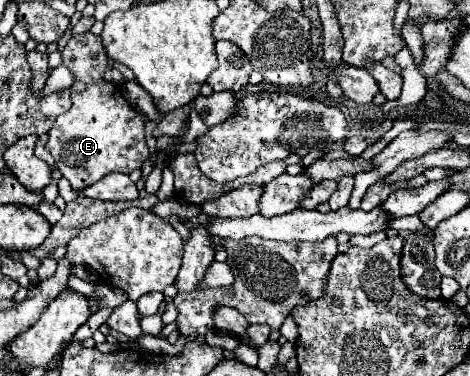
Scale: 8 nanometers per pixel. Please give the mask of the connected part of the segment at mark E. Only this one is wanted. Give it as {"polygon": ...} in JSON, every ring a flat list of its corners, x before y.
{"polygon":[[92,32,72,36,62,50,62,58,76,74,76,82,70,88,72,108,56,118,50,130,50,140,46,142,60,174,70,180,74,190,84,190,110,172,130,174,132,170,142,168,144,160,150,156,144,136,144,122,148,116,136,112,122,96,120,88,102,78,108,70,108,54,102,38]]}

